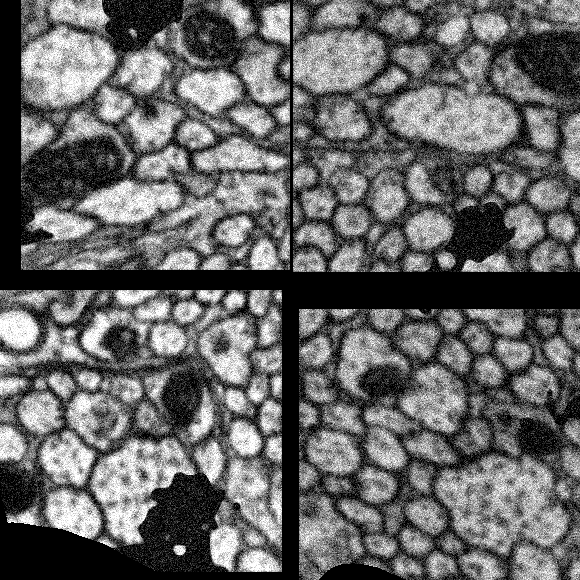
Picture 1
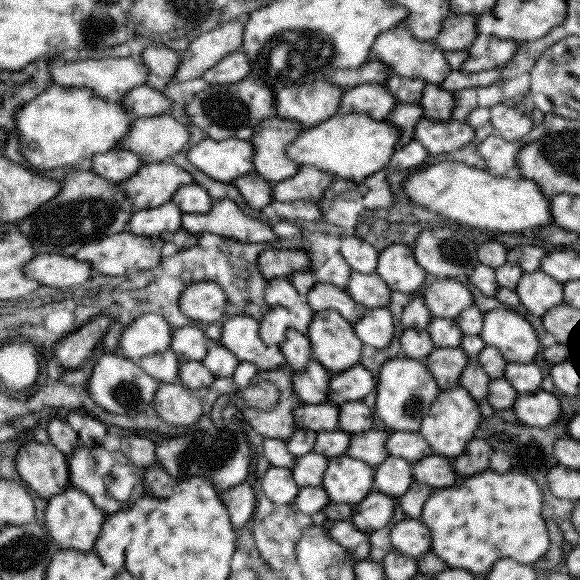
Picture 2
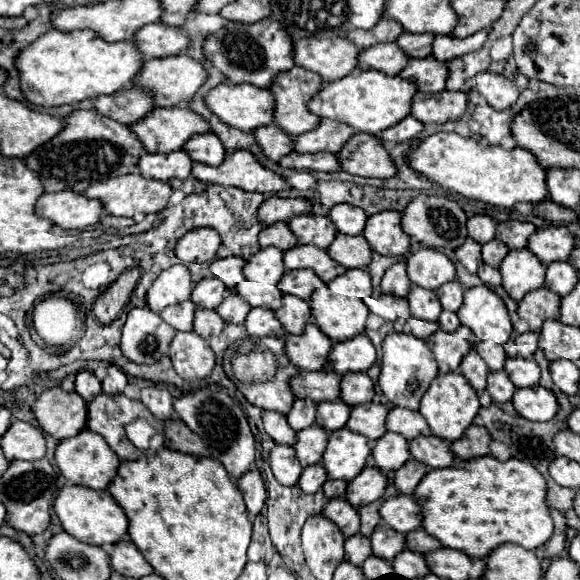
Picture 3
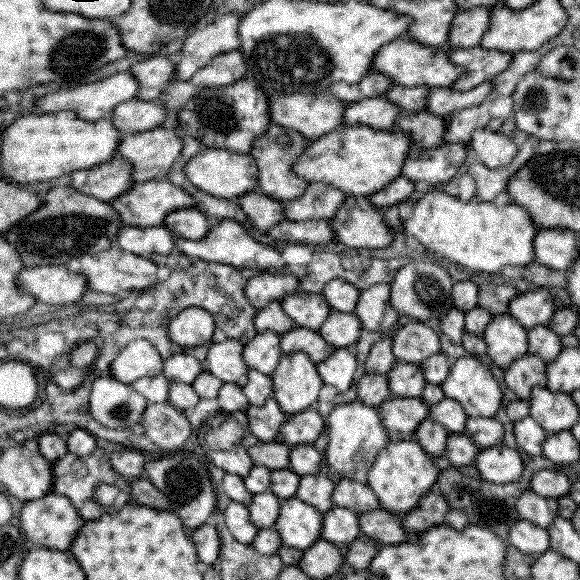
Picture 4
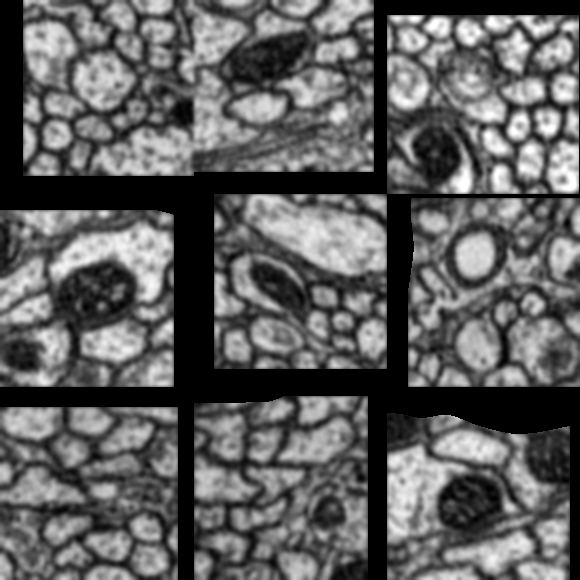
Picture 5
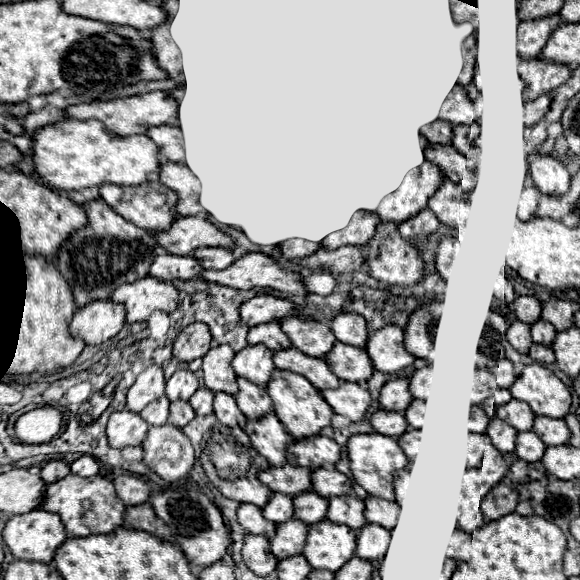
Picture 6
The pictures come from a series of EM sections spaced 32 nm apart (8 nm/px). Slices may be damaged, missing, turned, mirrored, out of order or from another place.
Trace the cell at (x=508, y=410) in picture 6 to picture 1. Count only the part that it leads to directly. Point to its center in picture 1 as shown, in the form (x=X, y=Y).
(x=480, y=340)

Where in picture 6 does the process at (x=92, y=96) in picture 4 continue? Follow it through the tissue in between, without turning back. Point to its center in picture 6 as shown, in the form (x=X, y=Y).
(x=130, y=115)

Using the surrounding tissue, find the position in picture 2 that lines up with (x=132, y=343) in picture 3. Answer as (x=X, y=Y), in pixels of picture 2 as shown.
(x=107, y=390)

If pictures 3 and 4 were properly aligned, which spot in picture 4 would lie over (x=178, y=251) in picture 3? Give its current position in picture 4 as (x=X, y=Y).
(x=173, y=334)

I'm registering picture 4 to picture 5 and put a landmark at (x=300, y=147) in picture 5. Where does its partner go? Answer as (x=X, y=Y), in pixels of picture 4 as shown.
(x=77, y=320)

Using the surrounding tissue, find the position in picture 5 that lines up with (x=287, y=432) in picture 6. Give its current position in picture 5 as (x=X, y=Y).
(x=529, y=39)

